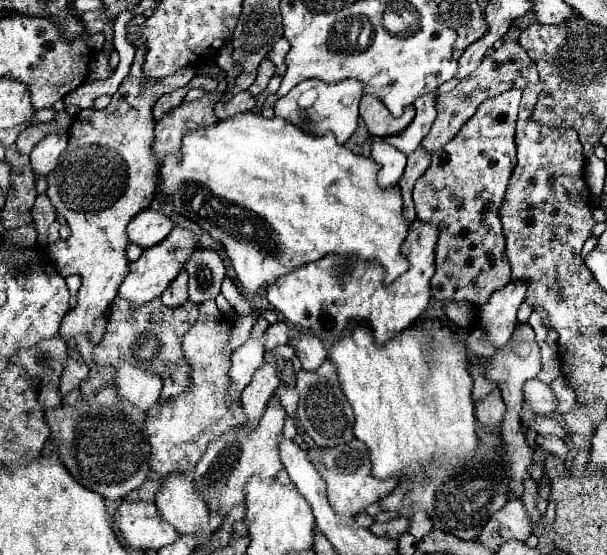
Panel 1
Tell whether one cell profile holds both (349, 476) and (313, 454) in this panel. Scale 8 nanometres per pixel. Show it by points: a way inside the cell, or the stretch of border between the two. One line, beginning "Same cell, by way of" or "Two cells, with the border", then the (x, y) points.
Same cell, by way of (348, 478), (326, 474)

